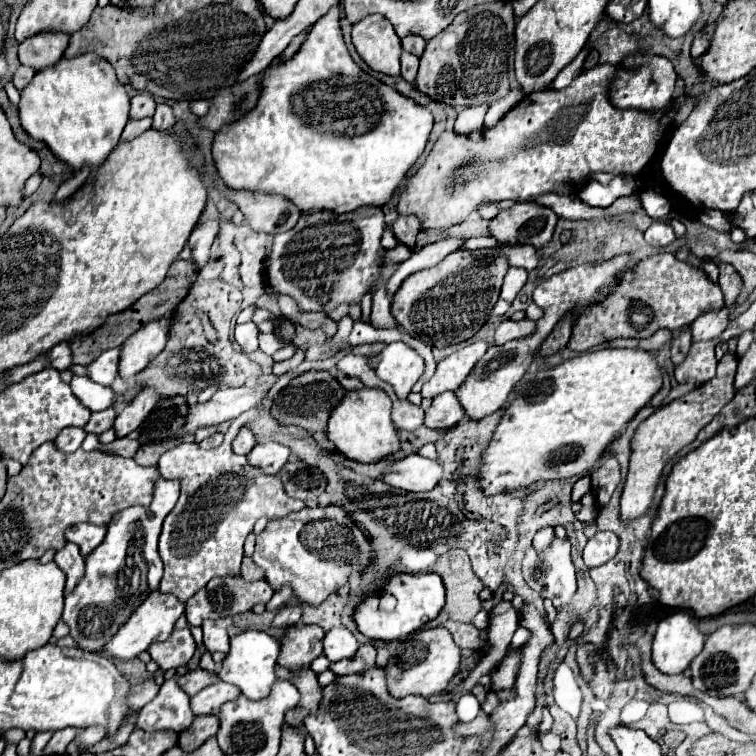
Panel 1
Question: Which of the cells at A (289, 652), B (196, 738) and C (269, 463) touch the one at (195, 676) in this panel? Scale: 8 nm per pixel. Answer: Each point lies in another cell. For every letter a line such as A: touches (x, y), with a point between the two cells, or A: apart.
A: apart
B: apart
C: apart

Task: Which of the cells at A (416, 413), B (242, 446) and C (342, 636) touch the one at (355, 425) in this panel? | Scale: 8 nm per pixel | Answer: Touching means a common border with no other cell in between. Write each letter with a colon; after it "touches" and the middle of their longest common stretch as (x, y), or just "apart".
A: touches (394, 423)
B: apart
C: apart

